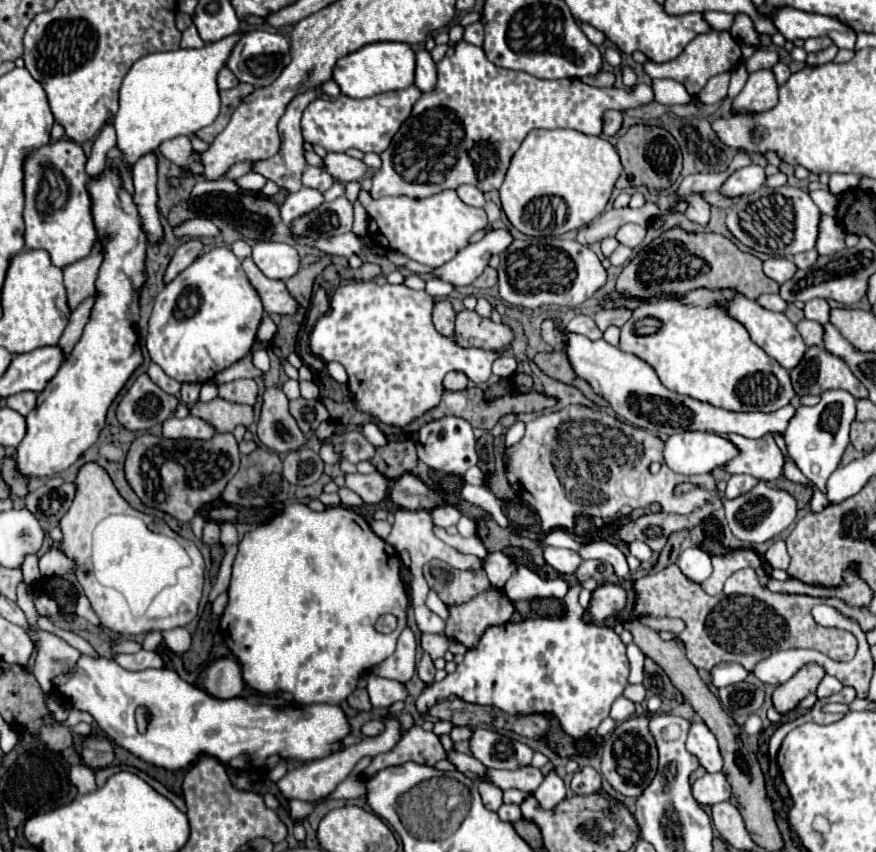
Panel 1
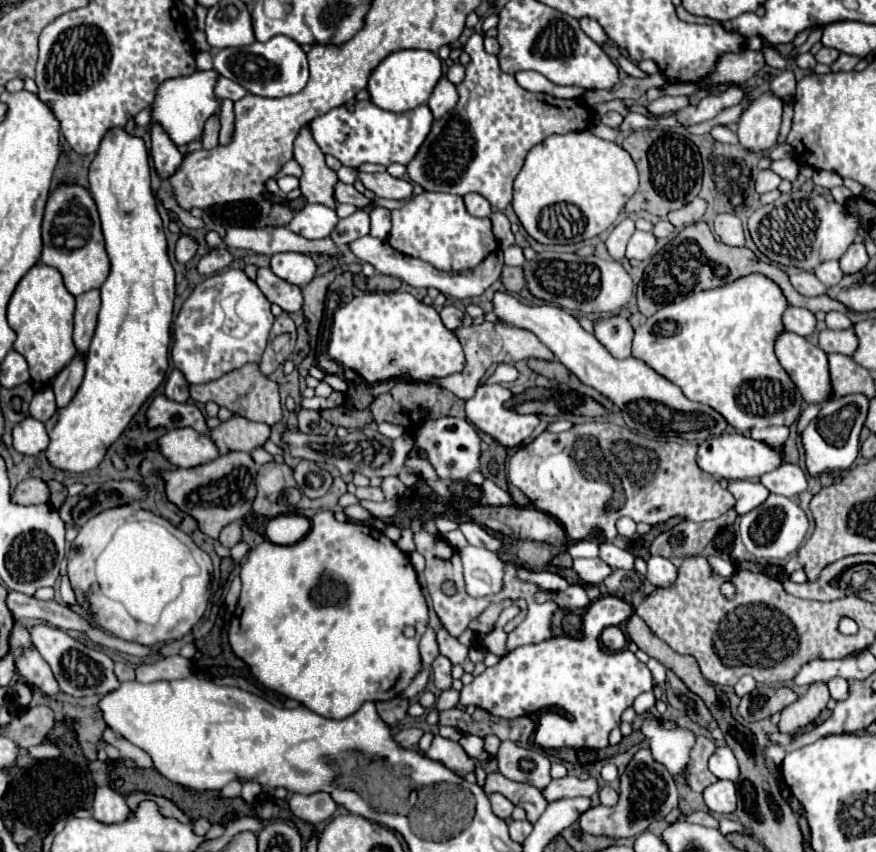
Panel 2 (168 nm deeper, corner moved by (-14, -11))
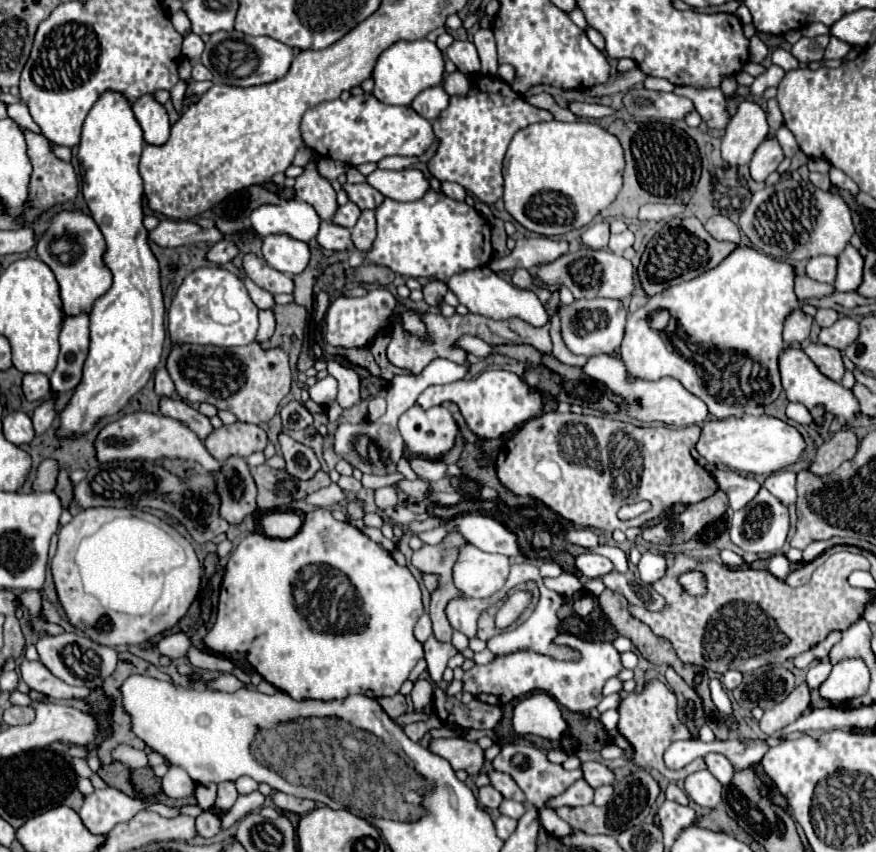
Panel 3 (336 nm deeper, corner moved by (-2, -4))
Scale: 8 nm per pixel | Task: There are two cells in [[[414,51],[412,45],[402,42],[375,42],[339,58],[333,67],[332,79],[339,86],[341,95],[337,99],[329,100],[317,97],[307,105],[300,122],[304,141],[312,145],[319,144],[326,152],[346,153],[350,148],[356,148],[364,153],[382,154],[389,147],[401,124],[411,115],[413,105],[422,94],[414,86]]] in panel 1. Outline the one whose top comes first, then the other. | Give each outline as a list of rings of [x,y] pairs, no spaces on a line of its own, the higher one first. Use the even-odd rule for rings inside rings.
[[[375,42],[366,44],[342,56],[333,67],[332,79],[337,83],[341,95],[348,98],[370,98],[384,92],[401,90],[414,85],[416,68],[415,48],[402,42]]]
[[[409,86],[401,90],[392,90],[377,94],[370,98],[348,98],[340,95],[337,99],[322,100],[320,97],[312,100],[303,111],[301,128],[304,141],[312,145],[323,146],[326,152],[346,153],[350,148],[356,148],[364,153],[382,154],[391,143],[391,139],[396,134],[401,124],[411,115],[413,105],[421,97],[421,90],[417,86]]]

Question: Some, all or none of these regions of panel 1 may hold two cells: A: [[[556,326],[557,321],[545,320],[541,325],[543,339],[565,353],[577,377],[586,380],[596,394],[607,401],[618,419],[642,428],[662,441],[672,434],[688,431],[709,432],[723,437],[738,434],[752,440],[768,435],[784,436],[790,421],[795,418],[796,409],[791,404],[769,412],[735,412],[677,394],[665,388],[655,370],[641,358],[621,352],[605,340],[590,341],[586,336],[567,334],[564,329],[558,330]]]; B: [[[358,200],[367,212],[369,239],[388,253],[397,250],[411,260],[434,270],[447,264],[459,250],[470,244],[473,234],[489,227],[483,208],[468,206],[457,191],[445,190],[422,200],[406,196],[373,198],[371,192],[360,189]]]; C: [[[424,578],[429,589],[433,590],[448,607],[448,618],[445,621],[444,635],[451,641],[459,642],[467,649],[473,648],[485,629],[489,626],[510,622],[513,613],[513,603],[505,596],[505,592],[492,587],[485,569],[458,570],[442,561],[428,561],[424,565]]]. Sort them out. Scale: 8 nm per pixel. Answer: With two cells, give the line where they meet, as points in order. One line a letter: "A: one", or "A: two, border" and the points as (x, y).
A: one
B: one
C: two, border (491, 587), (489, 586), (474, 594), (465, 601), (447, 606)

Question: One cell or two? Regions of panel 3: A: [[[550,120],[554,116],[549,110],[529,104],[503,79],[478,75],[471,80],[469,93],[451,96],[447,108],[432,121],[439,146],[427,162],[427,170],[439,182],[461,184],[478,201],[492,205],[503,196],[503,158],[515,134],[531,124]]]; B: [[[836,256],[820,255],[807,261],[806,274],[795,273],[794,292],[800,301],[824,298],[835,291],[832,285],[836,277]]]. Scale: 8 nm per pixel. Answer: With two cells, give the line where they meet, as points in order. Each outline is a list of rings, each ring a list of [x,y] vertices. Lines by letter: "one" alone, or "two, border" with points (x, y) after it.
A: one
B: two, border (805, 275), (817, 281), (831, 284)

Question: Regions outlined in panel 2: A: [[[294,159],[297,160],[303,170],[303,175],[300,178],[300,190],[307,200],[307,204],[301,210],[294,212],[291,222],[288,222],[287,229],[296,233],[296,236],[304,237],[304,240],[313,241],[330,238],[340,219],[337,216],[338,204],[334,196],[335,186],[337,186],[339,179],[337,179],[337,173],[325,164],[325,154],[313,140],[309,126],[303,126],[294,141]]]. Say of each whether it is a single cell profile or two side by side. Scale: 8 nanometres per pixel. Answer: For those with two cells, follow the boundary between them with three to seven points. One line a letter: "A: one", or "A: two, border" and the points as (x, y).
A: two, border (307, 203), (325, 204), (335, 210)

